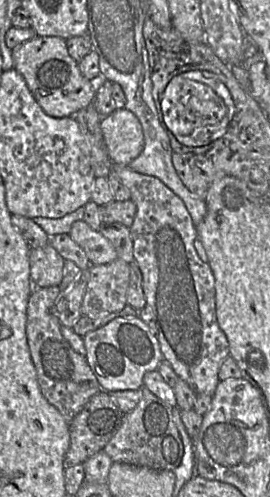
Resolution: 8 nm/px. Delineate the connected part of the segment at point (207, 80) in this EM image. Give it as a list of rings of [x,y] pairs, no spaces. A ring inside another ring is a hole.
[[[189,72],[173,78],[156,104],[169,134],[187,146],[205,145],[220,137],[235,112],[235,102],[227,86],[210,73],[200,74]]]

